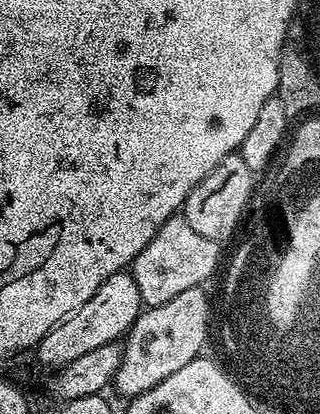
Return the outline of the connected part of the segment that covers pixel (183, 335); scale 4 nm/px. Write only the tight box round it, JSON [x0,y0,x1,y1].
[112,287,209,397]

